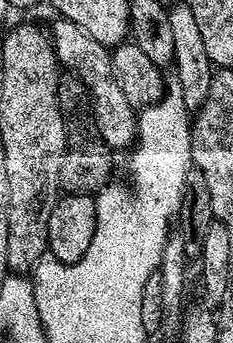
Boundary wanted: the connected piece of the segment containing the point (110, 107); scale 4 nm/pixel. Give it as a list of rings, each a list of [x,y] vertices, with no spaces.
[[[59,17],[56,18],[55,21],[53,31],[51,30],[53,55],[58,59],[60,66],[66,70],[67,68],[71,69],[94,96],[95,117],[93,113],[93,123],[98,136],[114,150],[119,151],[119,149],[123,147],[125,147],[125,149],[130,148],[138,136],[138,114],[135,106],[129,103],[129,99],[127,99],[125,93],[120,90],[120,85],[116,81],[115,72],[112,67],[112,52],[110,48],[98,43],[92,36],[88,35],[83,29],[77,27],[75,23],[66,18]]]

